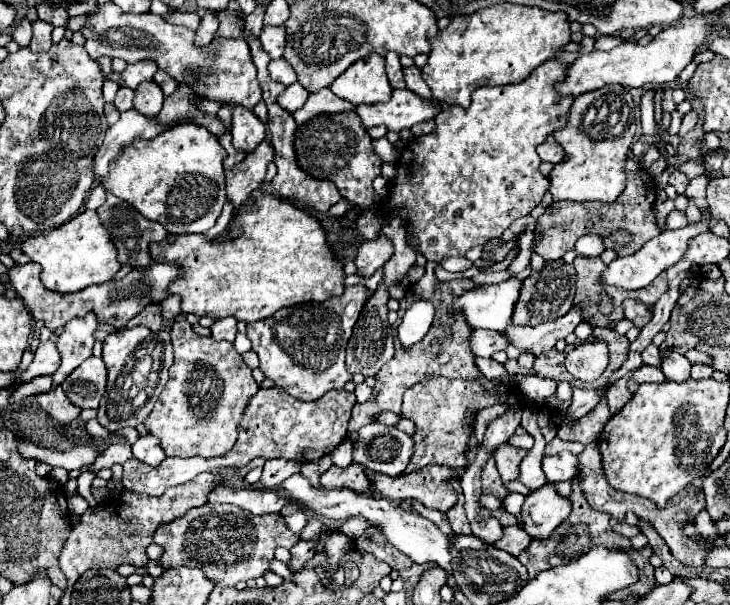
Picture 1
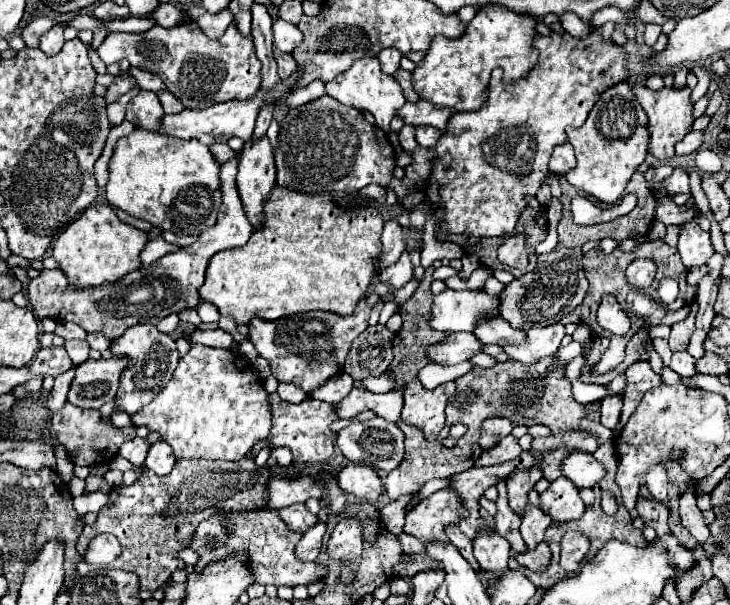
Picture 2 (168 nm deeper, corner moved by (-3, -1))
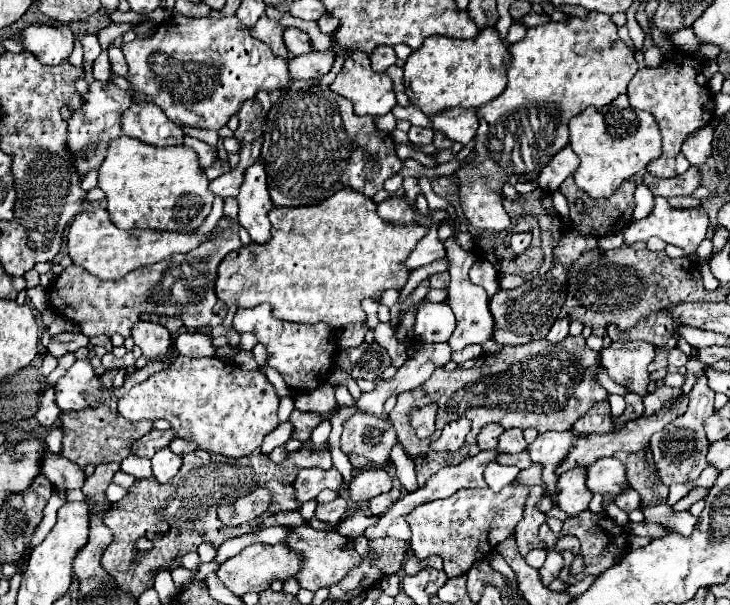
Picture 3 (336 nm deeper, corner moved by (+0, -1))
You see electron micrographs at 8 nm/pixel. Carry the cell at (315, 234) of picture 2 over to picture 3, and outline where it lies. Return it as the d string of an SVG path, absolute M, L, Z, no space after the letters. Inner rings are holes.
M341 189L329 199L309 207L273 207L271 241L265 245L249 243L239 251L229 253L219 265L215 293L227 305L255 307L259 303L271 303L273 315L295 323L327 323L335 329L349 323L363 323L367 319L361 309L363 299L381 301L385 289L401 291L407 283L409 269L403 265L417 241L427 235L423 225L391 225L377 217L377 205L355 189Z

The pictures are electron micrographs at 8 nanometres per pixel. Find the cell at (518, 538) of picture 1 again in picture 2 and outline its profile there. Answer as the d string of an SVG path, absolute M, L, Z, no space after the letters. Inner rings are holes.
M542 541L542 543L538 543L534 549L528 547L524 553L514 555L514 557L516 557L516 561L518 561L520 565L524 565L524 567L540 573L540 571L544 571L546 565L550 563L550 547Z

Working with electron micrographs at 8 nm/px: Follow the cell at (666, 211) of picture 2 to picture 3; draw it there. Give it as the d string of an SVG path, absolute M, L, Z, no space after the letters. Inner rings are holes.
M693 195L673 197L673 199L669 199L669 203L671 203L671 207L675 207L675 209L693 209L693 207L699 207L699 205L701 205L701 201L695 199Z

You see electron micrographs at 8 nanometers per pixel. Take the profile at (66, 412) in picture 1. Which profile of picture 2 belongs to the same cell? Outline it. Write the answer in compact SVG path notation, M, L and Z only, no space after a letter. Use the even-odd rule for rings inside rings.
M66 403L62 407L62 411L54 413L52 429L54 429L58 441L66 447L66 451L70 453L70 457L76 465L92 465L96 461L104 459L106 451L108 451L108 461L110 461L110 459L114 459L114 455L118 453L118 449L124 441L136 437L136 433L134 433L136 427L134 425L130 425L126 429L118 429L112 423L102 421L100 413L96 409L78 409L76 405L70 405L70 403ZM94 451L104 451L104 455L88 455L88 453L94 453Z

